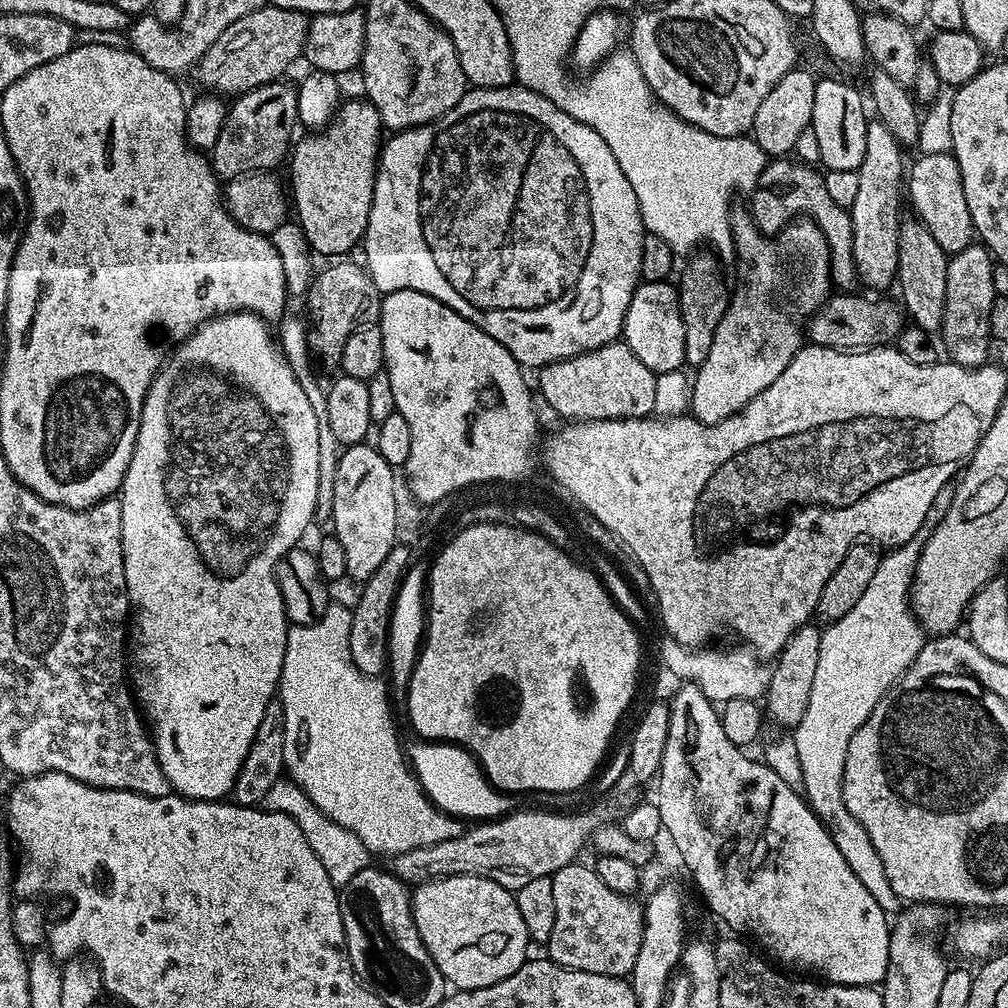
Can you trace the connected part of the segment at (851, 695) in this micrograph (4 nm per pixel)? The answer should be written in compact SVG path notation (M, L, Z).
M923 528L910 542L887 551L881 557L877 573L857 605L842 618L831 621L821 631L822 650L818 650L818 670L814 674L814 687L810 689L810 706L806 706L802 722L798 722L794 729L799 765L802 766L802 790L812 807L812 812L834 838L834 846L842 853L842 858L846 858L846 866L854 870L858 882L862 882L862 886L866 886L866 890L874 894L874 902L878 902L878 906L882 906L882 910L889 914L899 913L902 901L890 887L890 878L886 878L886 866L882 866L882 858L878 856L878 850L874 848L870 834L866 834L866 830L862 830L862 822L858 822L858 818L854 818L850 810L846 810L846 802L842 798L842 778L846 766L846 750L850 750L850 738L854 738L858 726L862 726L862 722L870 718L874 706L878 706L881 698L895 686L896 681L914 662L914 658L918 658L922 646L926 643L926 633L912 611L909 598L913 574L916 572L918 558L928 533L929 531Z

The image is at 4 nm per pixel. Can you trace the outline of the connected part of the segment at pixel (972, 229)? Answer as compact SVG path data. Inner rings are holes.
M951 151L938 154L920 154L917 160L911 161L910 167L906 172L906 196L912 199L912 208L915 215L926 226L926 230L930 230L932 235L938 242L938 246L942 246L942 250L949 254L955 254L966 250L977 239L976 227L974 226L974 218L970 218L970 206L966 206L966 190L962 190L962 170L958 170L958 162Z

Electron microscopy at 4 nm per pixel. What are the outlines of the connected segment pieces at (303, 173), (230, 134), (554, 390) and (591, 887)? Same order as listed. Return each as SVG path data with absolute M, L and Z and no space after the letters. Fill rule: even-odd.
M367 98L359 99L345 99L337 108L335 116L323 128L311 134L304 134L308 136L302 137L301 140L299 137L290 152L290 161L292 160L290 196L294 203L294 216L306 234L309 248L317 257L347 257L348 251L363 241L364 231L368 228L376 185L376 169L380 163L382 125L375 106Z
M283 79L271 80L231 101L222 134L218 134L218 142L210 153L212 170L221 181L247 172L275 169L275 164L289 155L294 140L292 131L298 128L298 98L296 88L284 83Z
M613 342L602 346L598 350L590 350L586 354L578 354L574 358L566 358L559 360L553 364L545 364L543 368L539 369L538 376L540 376L540 392L544 395L544 400L557 412L560 416L565 416L563 419L568 422L575 422L578 420L643 420L651 417L656 411L654 406L654 390L656 389L657 373L650 370L650 366L644 363L634 355L634 350L630 350L630 346L626 346L623 342Z
M580 863L562 866L562 870L551 876L554 886L554 930L546 945L547 959L563 968L573 968L590 974L627 977L638 959L638 946L642 946L644 904L632 896L623 896L610 890L610 886L606 886L602 878L598 878L595 867L588 865L587 868Z

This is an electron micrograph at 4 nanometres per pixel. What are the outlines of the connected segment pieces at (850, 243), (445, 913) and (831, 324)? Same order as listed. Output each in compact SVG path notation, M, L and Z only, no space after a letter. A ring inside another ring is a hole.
M772 158L764 170L755 188L750 193L752 221L765 234L775 234L793 223L797 218L811 218L820 225L832 247L832 278L835 287L848 290L852 283L857 283L856 262L854 260L854 226L852 213L847 208L838 206L826 190L823 175L810 164L801 164L795 158Z
M442 876L423 881L411 898L414 926L453 989L494 986L529 959L530 941L526 922L518 914L518 902L498 882L481 876Z
M852 294L829 296L827 303L807 321L806 336L811 343L839 352L858 352L866 348L891 345L899 337L906 326L906 316L899 303L848 295Z

